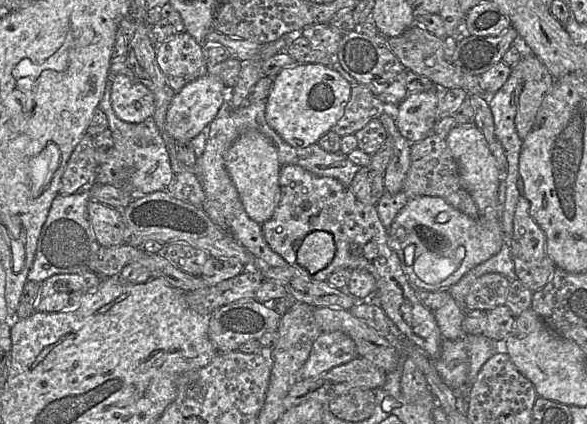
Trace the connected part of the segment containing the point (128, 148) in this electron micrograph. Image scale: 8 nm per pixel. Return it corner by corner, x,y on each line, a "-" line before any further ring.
109,73
104,96
98,107
107,117
108,128
112,133
114,144
106,162
99,165
94,183
122,186
128,182
136,195
147,195
165,190
171,180
172,170
167,147
161,133
153,116
135,124
122,121
115,115
111,107
113,76

